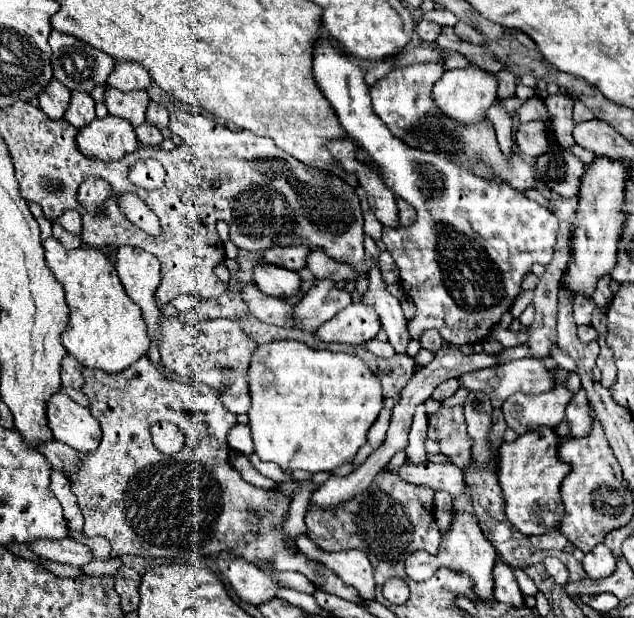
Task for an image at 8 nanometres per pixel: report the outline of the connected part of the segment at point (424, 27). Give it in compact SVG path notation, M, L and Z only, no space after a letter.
M419 22L417 24L417 34L419 34L419 38L421 40L425 40L425 42L435 42L437 40L437 34L439 34L439 24L435 24L435 22Z

